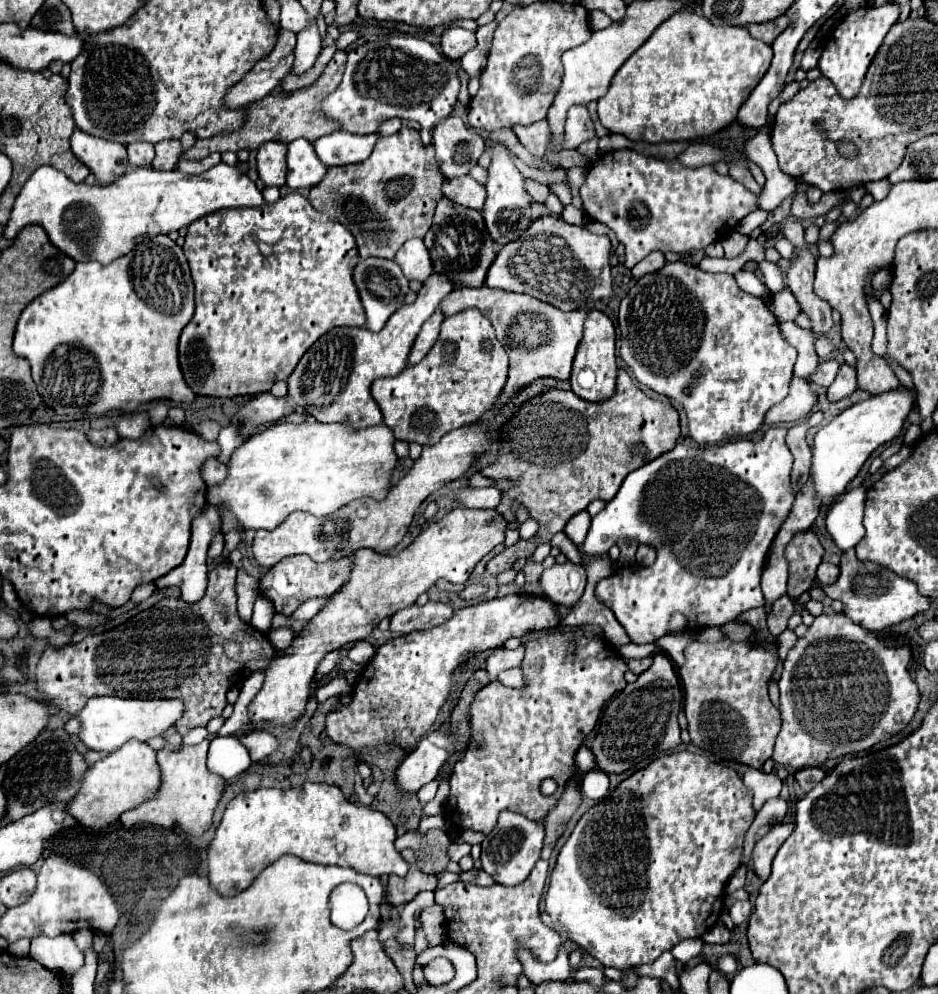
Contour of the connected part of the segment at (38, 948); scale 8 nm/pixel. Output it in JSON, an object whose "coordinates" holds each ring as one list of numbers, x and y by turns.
{"coordinates":[[40,934,32,938,30,956,36,962,40,962,44,968,64,976,74,976,84,966,84,952,76,948,70,934,56,938,48,938]]}

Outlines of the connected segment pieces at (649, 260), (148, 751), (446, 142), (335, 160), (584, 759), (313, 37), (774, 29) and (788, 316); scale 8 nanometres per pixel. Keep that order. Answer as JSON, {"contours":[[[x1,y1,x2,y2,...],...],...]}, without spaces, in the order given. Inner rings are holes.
{"contours":[[[654,250,652,254,648,254,644,260,640,260,640,262,632,268,632,276,634,276,634,278,642,278,644,274,650,274,650,272,660,270,664,264,666,264,664,254,658,252,658,250]],[[130,740,84,772,78,792,66,802,66,812,82,826,98,830,106,824,116,822,122,812,150,798,150,794,154,794,154,790,158,788,158,778,160,774,156,764,156,750,152,750,146,742]],[[454,114,434,126,432,144,436,150,438,168,444,178,468,174,486,148,484,138]],[[342,130,330,132,314,142,314,150,324,166,346,166,366,160,378,140,378,134,356,136]],[[580,746,580,748,576,750,574,762,576,762,576,766,578,766,580,772,588,772,588,770,594,768,594,756,590,754,590,750,588,750,586,746]],[[312,22,312,26,308,26,308,28,297,34,292,72,302,74,302,72,310,70,314,66,320,50,322,50,322,38,320,38,316,22]],[[780,16,776,20,770,20,770,22,762,22,762,24,748,24,744,28,748,28,750,36,766,42,766,44,772,44,776,40,776,36,788,26,786,22,786,16]],[[782,290,778,294,768,294,766,306,770,308,772,314,776,314,776,318,780,322,794,320,802,312,800,310,800,304,796,302,796,298,794,298,794,294,790,290]]]}

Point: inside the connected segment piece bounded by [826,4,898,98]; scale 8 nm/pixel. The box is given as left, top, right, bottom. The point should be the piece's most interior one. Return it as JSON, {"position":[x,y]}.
{"position":[849,52]}

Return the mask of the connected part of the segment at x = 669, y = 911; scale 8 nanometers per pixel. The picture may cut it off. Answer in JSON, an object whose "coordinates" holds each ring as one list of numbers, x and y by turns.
{"coordinates":[[686,750,656,758,592,806,562,846,546,892,546,912,552,916,556,932,584,948,606,968,616,970,650,964,678,942,700,938,720,920,724,886,740,866,744,834,754,816,752,792,742,784,736,770]]}

